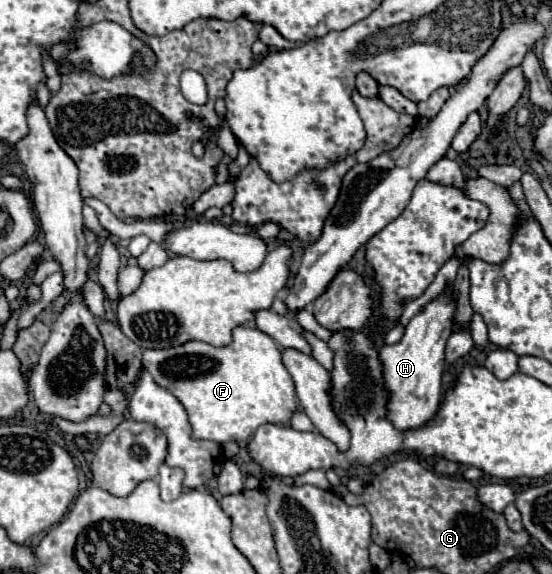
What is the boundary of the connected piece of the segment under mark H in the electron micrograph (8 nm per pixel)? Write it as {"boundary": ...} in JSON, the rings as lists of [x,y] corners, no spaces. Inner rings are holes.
{"boundary":[[[448,283],[446,291],[428,301],[418,315],[410,319],[402,339],[394,345],[380,347],[380,359],[384,363],[384,379],[390,391],[388,419],[396,429],[412,429],[424,425],[438,409],[442,395],[444,373],[444,349],[450,333],[454,331],[454,293]]]}

